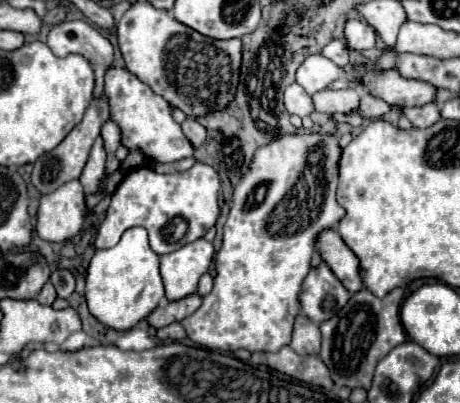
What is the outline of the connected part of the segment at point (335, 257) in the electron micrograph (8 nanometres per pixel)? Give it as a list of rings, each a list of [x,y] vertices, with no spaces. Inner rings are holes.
[[[323,229],[323,233],[319,233],[317,251],[321,253],[321,259],[329,265],[329,269],[335,273],[335,277],[347,287],[349,293],[357,293],[359,289],[363,289],[359,277],[359,259],[343,243],[335,229]]]

